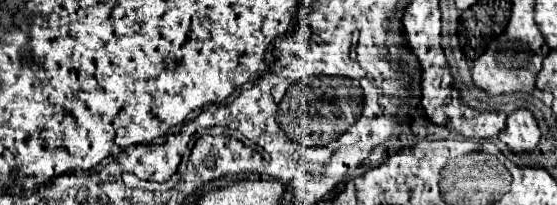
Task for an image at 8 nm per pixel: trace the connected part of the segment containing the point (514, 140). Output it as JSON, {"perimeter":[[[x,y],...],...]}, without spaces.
{"perimeter":[[[517,109],[513,115],[507,117],[507,129],[501,131],[499,139],[509,147],[511,153],[523,155],[535,151],[541,133],[533,115],[527,109]]]}

